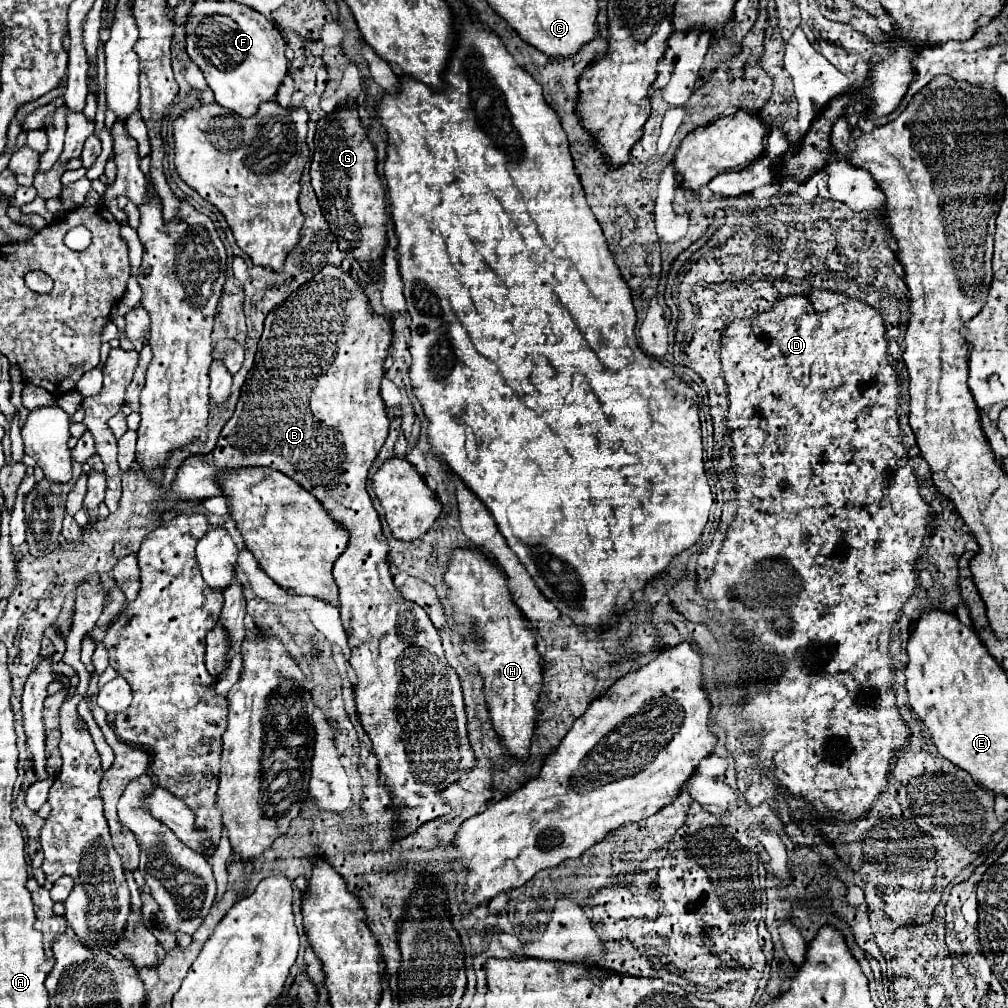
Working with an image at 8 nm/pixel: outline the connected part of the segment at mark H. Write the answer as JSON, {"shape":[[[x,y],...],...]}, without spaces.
{"shape":[[[454,550],[444,580],[450,586],[448,602],[454,606],[454,628],[466,638],[462,642],[462,652],[478,666],[484,678],[484,694],[494,730],[502,736],[510,752],[518,758],[526,758],[538,716],[536,702],[542,688],[542,666],[534,636],[526,628],[520,608],[516,608],[510,596],[504,572],[480,552]]]}

